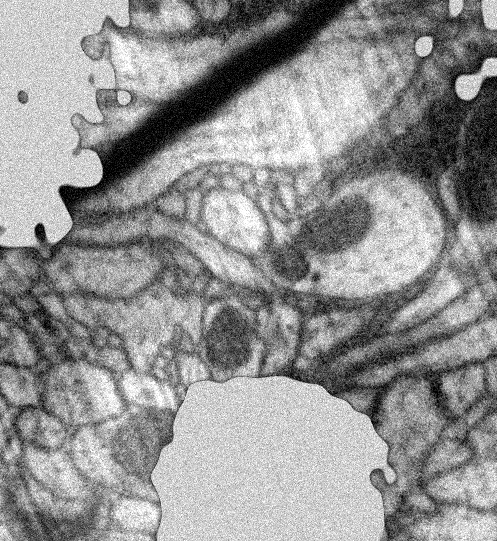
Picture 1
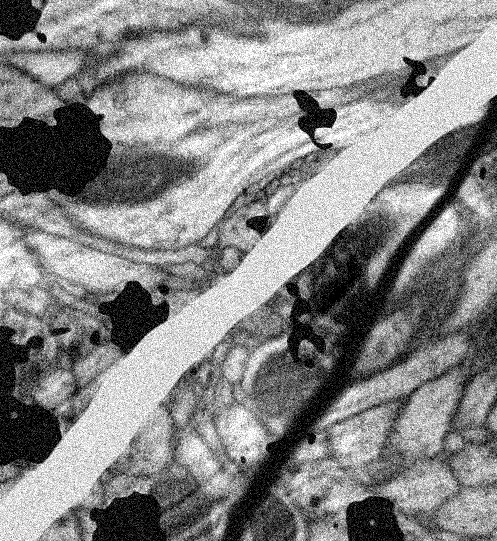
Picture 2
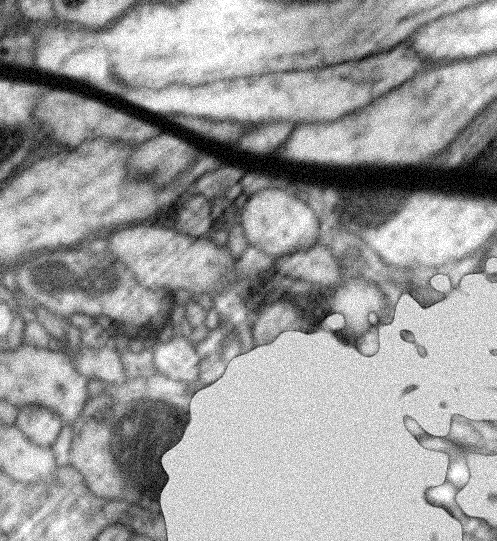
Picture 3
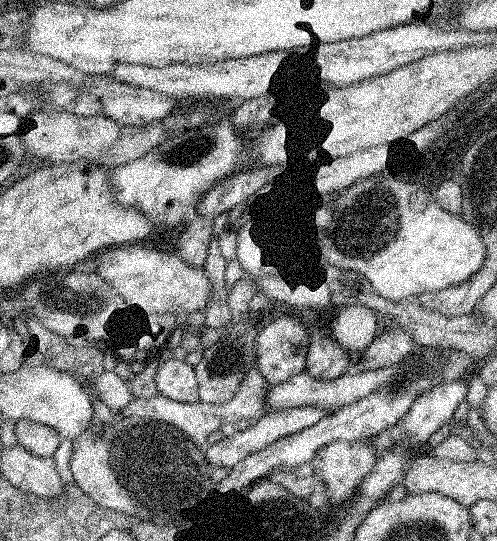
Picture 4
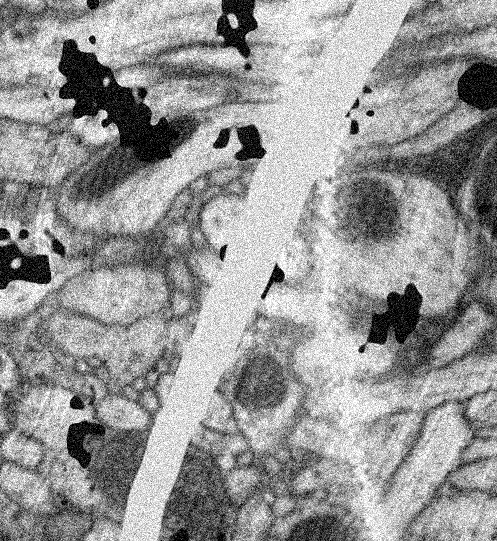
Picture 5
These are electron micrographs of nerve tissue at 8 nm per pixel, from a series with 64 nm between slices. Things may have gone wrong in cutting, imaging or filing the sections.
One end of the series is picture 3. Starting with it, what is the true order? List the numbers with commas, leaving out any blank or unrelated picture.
3, 4, 5, 1, 2

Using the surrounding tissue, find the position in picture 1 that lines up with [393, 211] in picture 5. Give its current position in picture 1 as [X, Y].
[371, 221]

